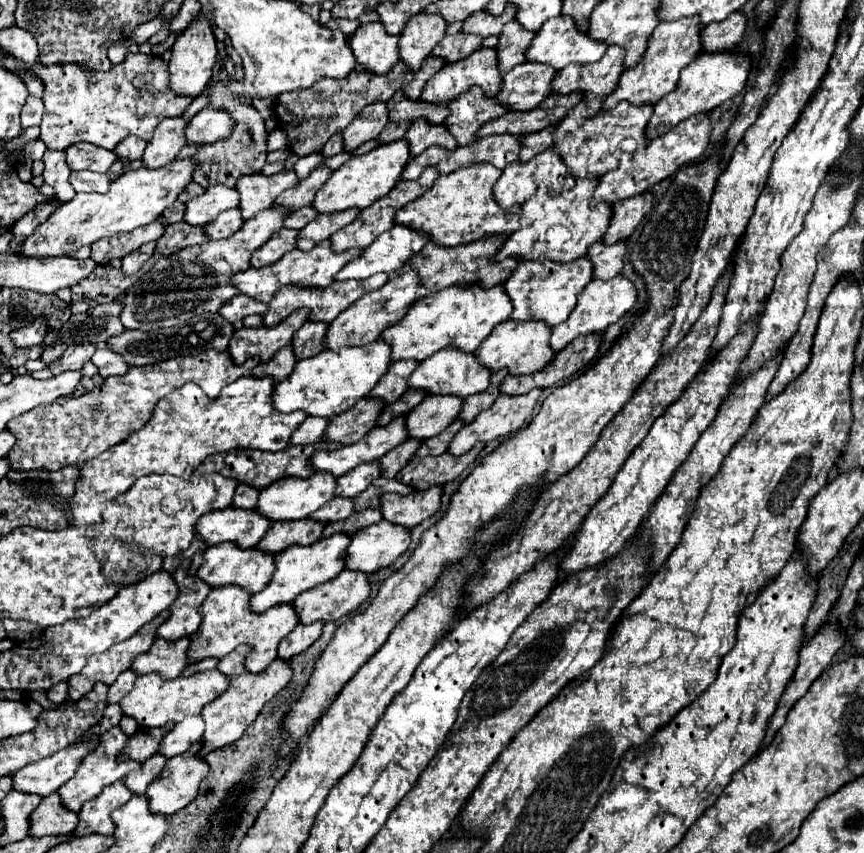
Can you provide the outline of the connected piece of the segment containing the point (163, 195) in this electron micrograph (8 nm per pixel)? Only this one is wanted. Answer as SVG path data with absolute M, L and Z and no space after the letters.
M173 159L171 163L159 169L135 169L123 173L119 179L111 181L111 187L105 195L97 193L77 193L71 201L61 203L49 219L39 225L33 235L29 235L21 247L21 255L25 257L59 257L71 255L81 245L91 245L101 237L111 237L121 231L133 231L135 227L147 225L163 215L167 207L171 207L179 193L187 189L191 175L195 173L195 159Z

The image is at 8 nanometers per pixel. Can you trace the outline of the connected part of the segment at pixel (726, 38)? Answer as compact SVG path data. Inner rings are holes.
M741 11L723 19L723 23L709 23L703 27L703 51L727 51L733 49L747 31L747 19Z

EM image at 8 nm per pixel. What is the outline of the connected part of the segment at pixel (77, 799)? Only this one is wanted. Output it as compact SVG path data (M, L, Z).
M113 727L111 731L107 731L103 735L103 741L101 741L101 747L97 751L93 751L91 755L87 755L79 767L79 771L75 773L73 779L69 779L61 789L59 789L59 795L61 795L61 801L65 807L69 807L71 811L79 811L83 807L85 801L91 801L95 799L101 789L105 785L111 785L119 779L123 779L123 775L127 775L127 771L133 771L135 767L139 767L137 761L131 761L131 759L123 759L123 761L117 761L119 753L125 749L127 745L127 735L119 729L119 727Z

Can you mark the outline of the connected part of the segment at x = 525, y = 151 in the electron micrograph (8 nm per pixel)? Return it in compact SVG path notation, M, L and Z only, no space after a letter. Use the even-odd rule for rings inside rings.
M555 125L545 127L543 131L539 131L539 133L535 133L535 135L525 135L525 137L523 137L523 149L521 149L521 153L519 153L519 159L529 161L529 159L533 159L537 153L541 153L541 151L545 151L545 149L551 149L553 129L555 129Z

